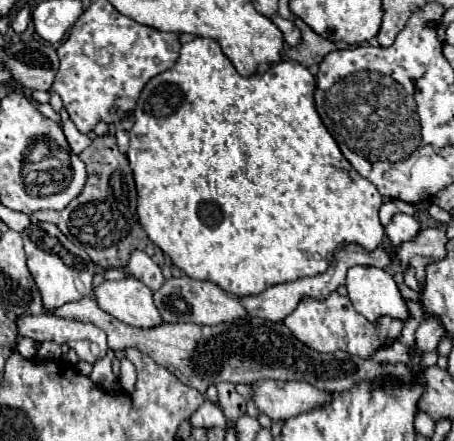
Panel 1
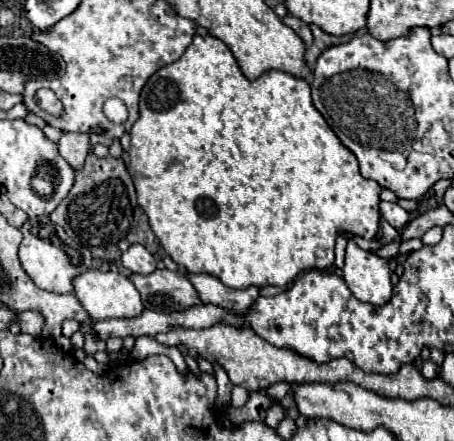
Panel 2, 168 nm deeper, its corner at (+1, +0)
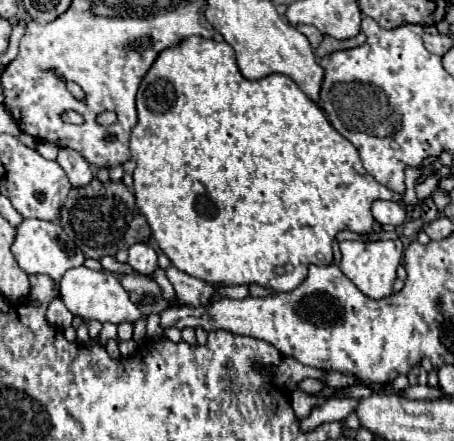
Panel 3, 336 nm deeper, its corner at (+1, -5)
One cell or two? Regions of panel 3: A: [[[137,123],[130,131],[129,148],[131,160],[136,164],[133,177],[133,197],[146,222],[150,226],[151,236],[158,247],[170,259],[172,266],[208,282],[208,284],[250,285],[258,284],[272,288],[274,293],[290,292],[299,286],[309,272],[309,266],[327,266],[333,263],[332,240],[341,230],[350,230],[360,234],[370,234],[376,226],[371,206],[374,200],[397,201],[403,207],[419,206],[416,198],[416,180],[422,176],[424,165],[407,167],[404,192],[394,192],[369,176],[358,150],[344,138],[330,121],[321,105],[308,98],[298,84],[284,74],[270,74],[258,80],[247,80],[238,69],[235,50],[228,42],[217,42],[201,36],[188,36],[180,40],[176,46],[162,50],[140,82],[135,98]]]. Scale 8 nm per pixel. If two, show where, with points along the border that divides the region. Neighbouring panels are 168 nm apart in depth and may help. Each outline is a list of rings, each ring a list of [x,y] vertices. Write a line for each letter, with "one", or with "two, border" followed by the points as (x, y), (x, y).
A: one

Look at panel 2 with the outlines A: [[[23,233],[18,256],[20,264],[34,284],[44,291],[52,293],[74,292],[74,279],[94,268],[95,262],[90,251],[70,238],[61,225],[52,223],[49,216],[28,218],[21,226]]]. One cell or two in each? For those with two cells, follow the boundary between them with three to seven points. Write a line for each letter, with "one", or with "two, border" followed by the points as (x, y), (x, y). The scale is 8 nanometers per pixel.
A: one

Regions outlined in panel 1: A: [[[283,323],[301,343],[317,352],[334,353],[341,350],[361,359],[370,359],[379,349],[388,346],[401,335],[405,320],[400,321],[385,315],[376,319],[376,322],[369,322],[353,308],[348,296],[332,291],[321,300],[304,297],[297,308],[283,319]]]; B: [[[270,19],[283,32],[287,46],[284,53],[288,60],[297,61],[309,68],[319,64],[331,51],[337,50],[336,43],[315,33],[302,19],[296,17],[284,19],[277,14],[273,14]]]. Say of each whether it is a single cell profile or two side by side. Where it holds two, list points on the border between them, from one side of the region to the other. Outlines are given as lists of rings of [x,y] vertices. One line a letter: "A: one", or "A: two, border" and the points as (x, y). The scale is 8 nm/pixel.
A: one
B: two, border (293, 17), (293, 22), (300, 31), (301, 40), (297, 46), (287, 47)

